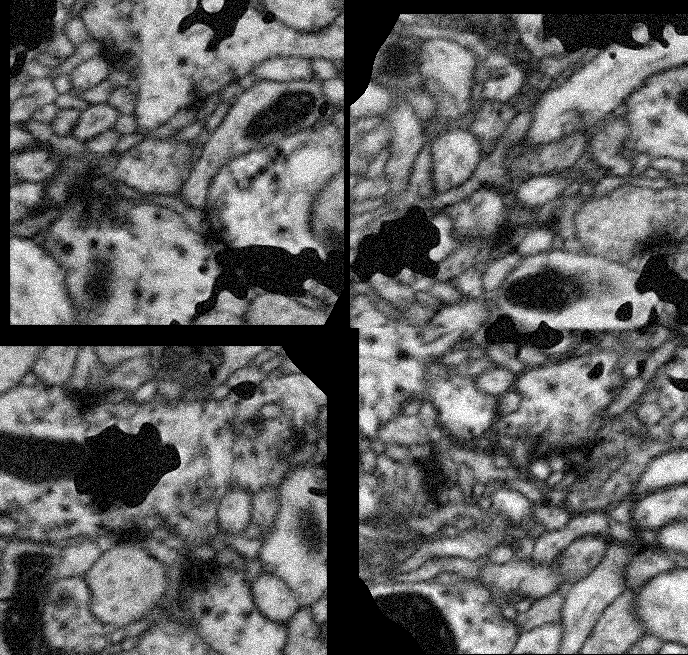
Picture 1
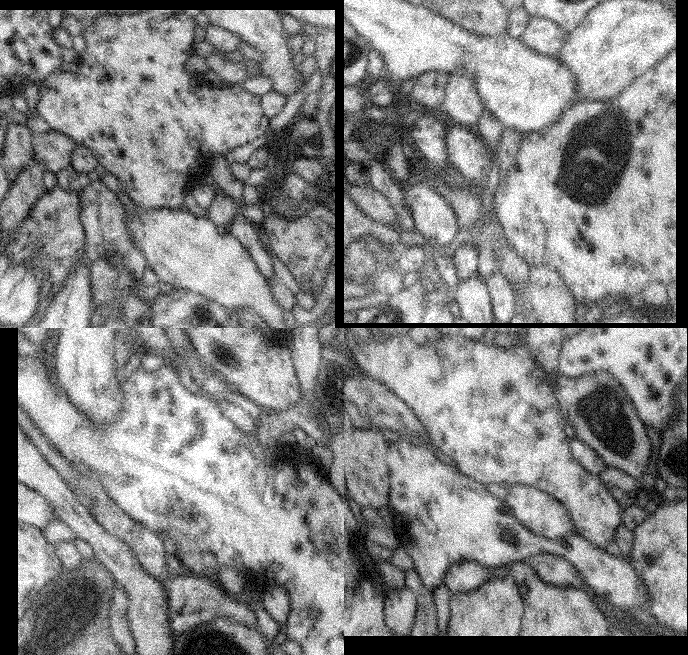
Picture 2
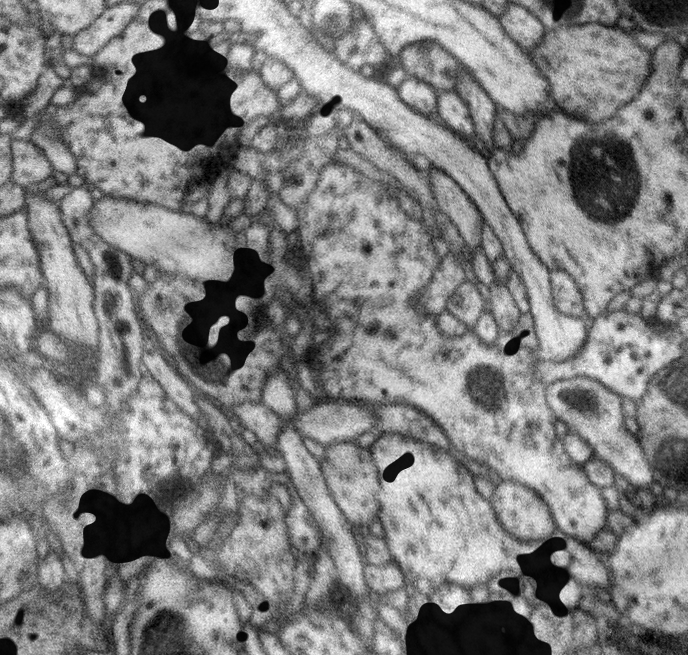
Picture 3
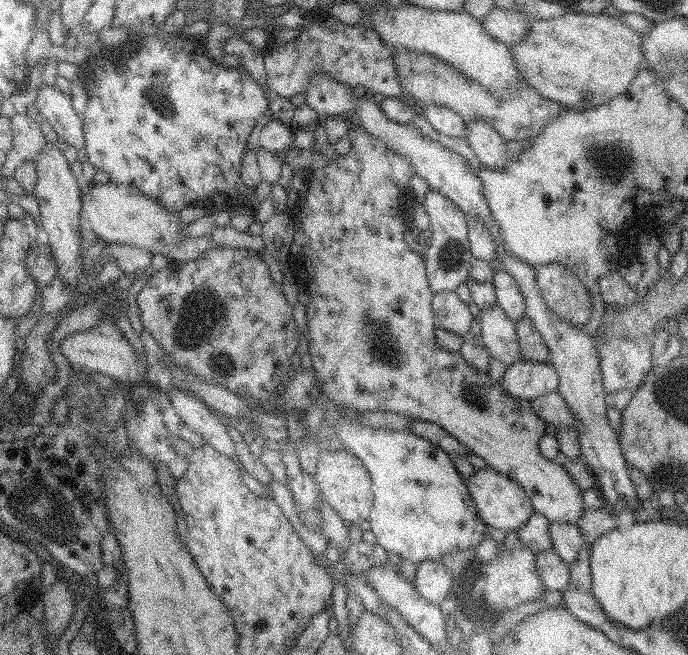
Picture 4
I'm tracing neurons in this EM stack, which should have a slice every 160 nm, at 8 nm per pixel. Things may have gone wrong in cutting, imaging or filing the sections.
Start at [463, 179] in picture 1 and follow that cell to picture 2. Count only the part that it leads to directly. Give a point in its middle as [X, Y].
[15, 297]

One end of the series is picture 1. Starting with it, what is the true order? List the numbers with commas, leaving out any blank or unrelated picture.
1, 2, 3, 4

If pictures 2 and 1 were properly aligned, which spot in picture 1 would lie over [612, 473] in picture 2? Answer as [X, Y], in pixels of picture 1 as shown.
[308, 77]

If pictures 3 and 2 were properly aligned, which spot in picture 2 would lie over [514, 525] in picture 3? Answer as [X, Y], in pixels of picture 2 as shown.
[513, 513]

